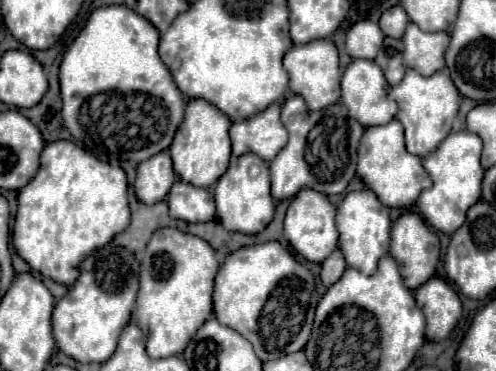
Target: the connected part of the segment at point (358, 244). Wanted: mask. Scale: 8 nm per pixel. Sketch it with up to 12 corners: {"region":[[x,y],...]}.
{"region":[[350,192],[336,226],[346,264],[374,274],[388,254],[390,212]]}

